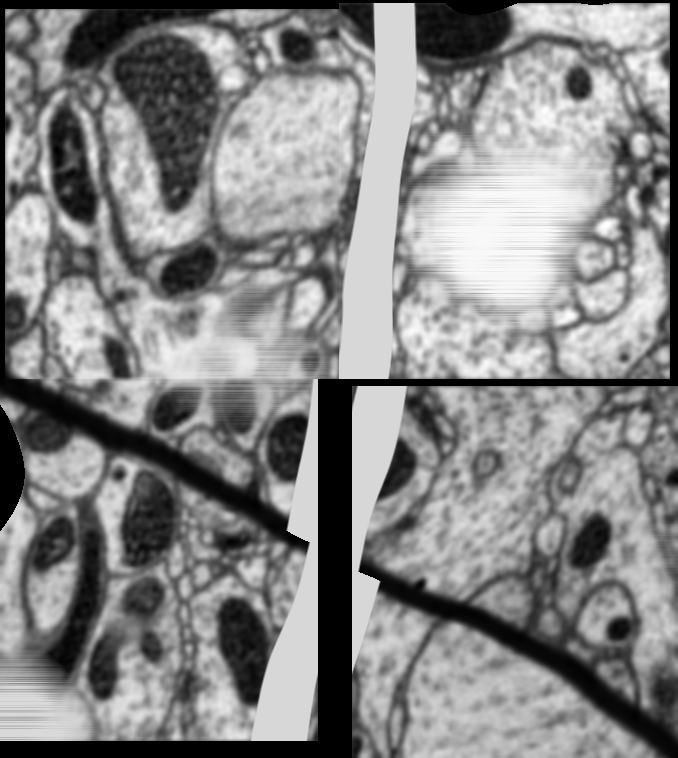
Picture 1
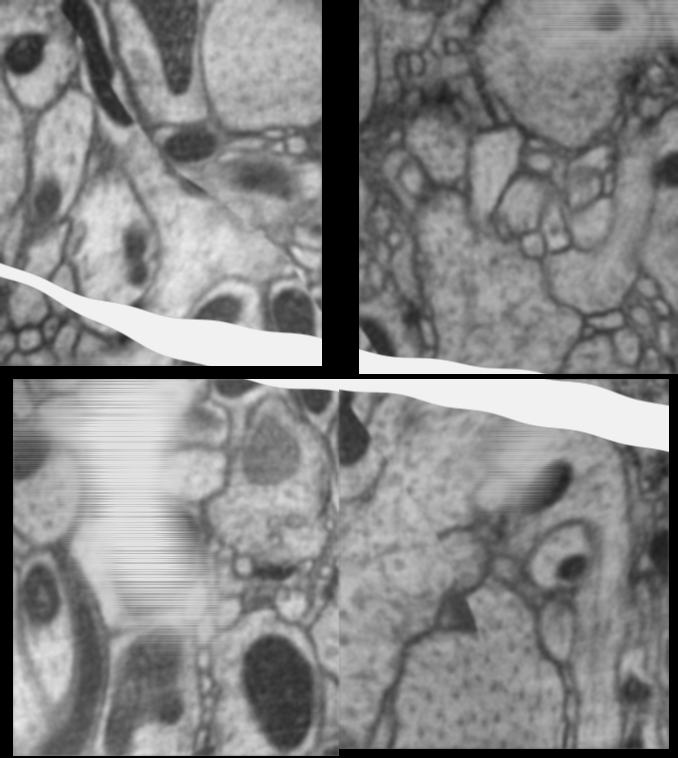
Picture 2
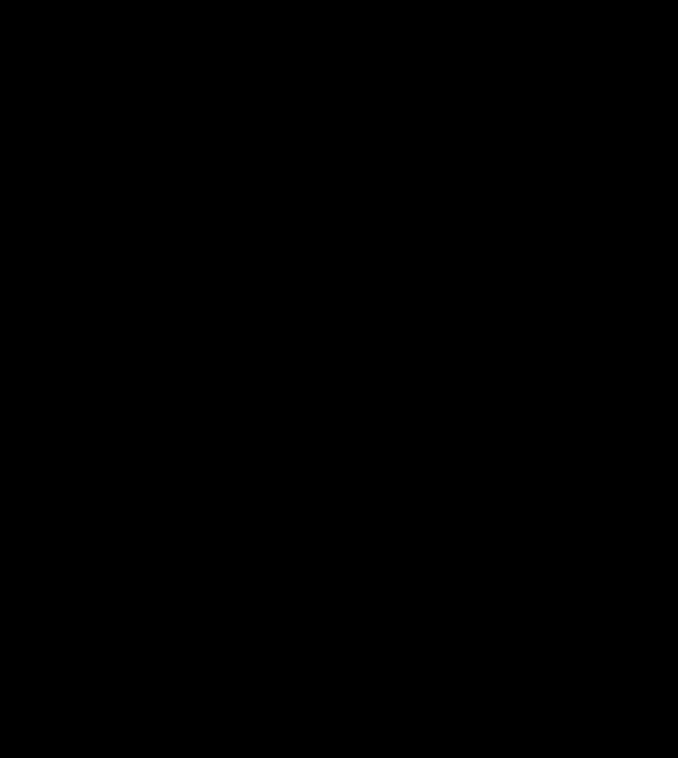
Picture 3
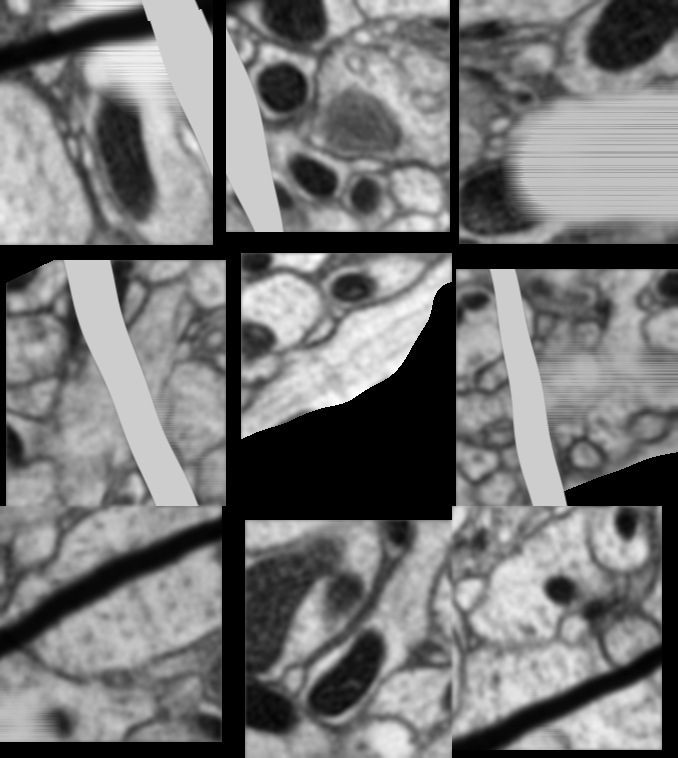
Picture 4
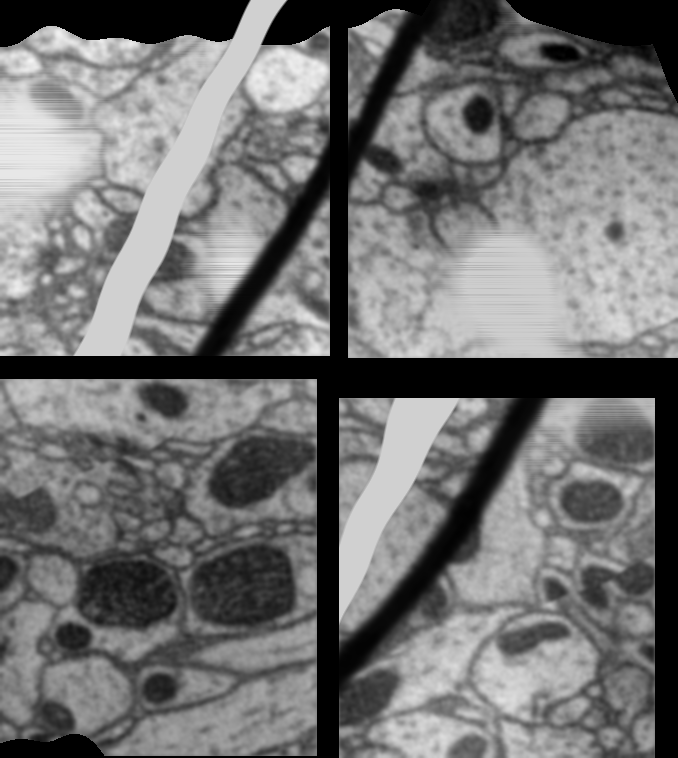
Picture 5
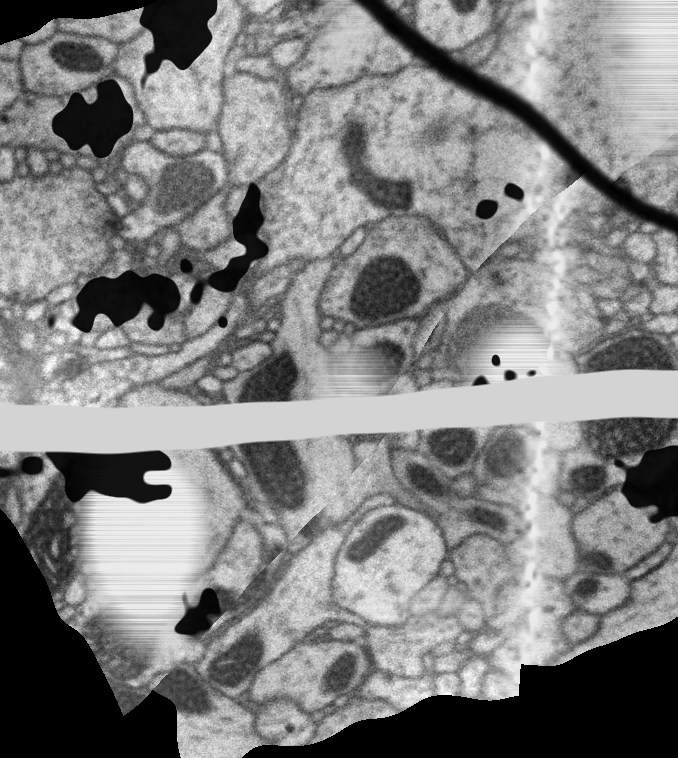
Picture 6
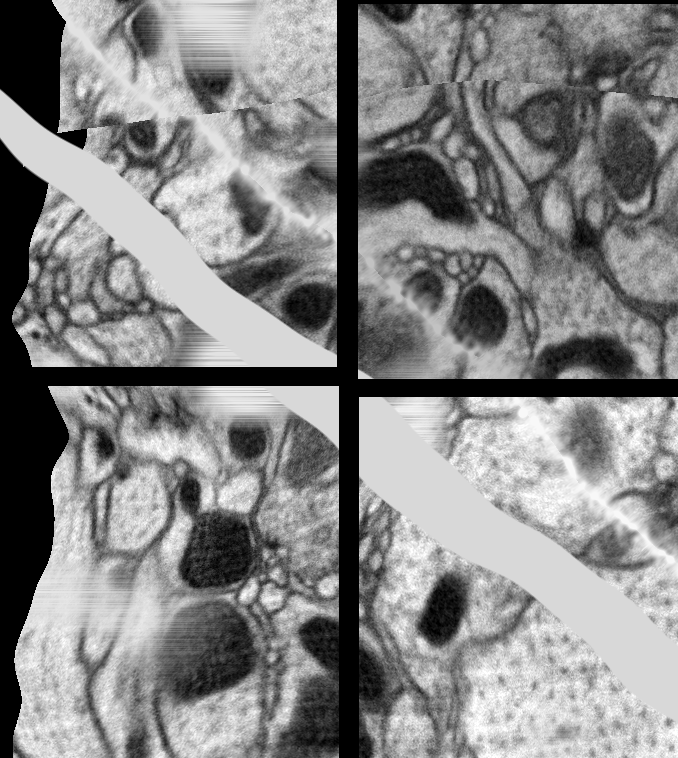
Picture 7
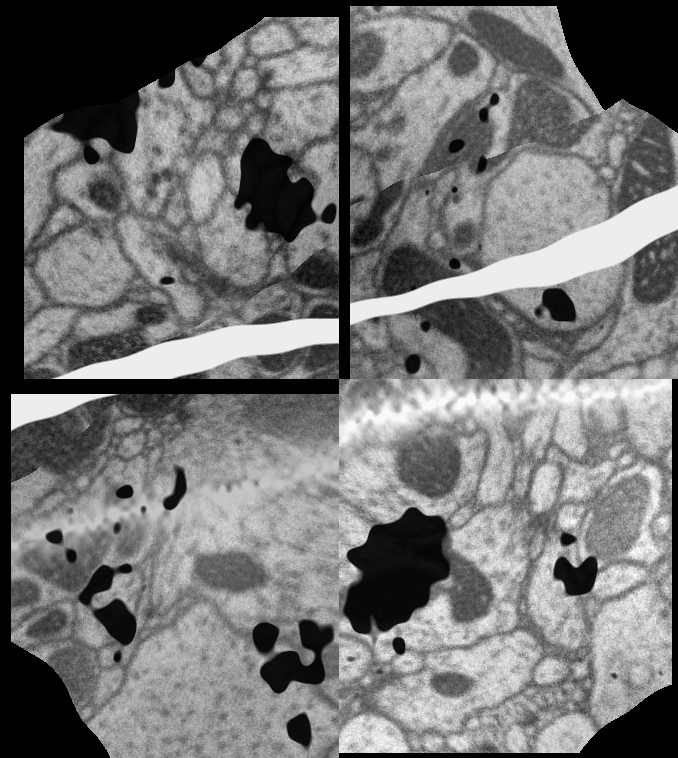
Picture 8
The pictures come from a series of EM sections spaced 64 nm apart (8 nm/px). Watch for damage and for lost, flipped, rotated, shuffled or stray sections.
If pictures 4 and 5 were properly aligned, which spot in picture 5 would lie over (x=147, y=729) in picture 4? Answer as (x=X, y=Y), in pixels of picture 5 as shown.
(x=281, y=409)

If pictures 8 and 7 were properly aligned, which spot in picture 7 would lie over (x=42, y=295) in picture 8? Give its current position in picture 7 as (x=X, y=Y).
(x=125, y=562)

